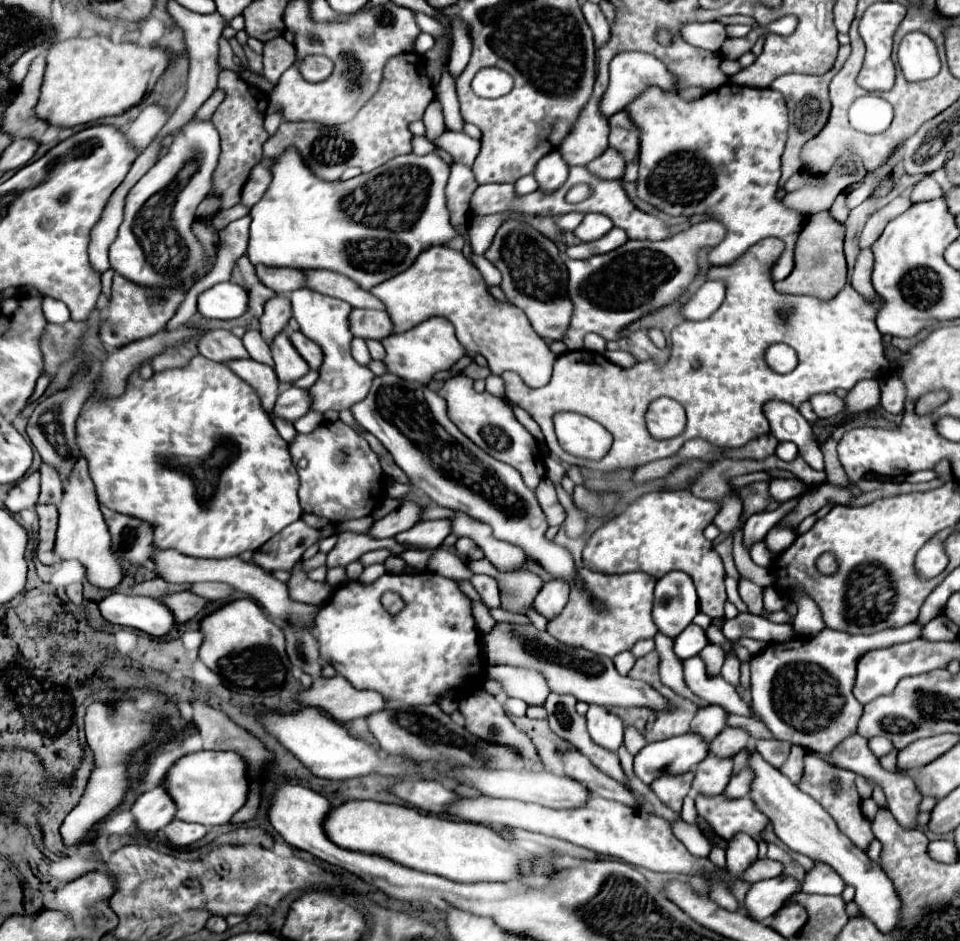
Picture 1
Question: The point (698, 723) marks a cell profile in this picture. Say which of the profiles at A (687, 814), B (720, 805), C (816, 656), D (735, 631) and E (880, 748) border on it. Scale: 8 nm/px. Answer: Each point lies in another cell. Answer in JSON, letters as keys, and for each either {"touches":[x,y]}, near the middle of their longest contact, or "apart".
{"A":"apart","B":"apart","C":"apart","D":"apart","E":"apart"}

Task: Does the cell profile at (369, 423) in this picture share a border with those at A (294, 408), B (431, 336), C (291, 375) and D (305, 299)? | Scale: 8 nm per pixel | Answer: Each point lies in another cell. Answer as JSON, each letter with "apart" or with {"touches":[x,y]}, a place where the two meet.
{"A":"apart","B":{"touches":[406,378]},"C":"apart","D":{"touches":[366,395]}}

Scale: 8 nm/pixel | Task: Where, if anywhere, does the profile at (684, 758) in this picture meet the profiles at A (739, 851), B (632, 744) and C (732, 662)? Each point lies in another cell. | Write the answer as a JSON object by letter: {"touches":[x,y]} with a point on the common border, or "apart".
{"A":"apart","B":{"touches":[641,748]},"C":"apart"}

